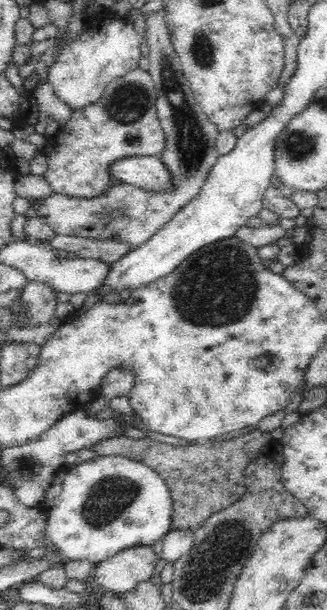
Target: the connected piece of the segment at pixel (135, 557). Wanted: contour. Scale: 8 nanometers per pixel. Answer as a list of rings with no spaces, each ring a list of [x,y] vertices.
[[[140,545],[122,549],[115,556],[106,558],[103,562],[96,564],[94,589],[124,594],[126,591],[136,588],[137,584],[148,581],[154,574],[157,561],[157,553],[152,550],[151,546]]]

